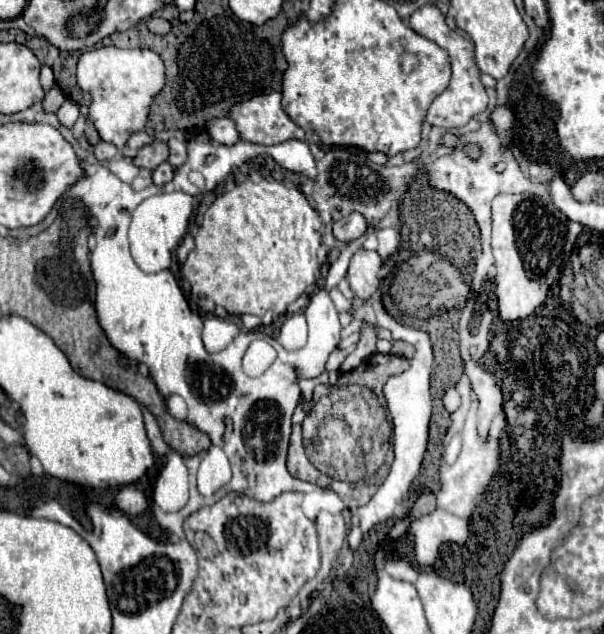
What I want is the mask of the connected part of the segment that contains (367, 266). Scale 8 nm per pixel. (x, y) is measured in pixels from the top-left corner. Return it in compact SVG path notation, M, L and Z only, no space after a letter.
M358 250L352 256L346 278L350 282L350 290L354 292L354 296L358 296L360 300L366 300L366 298L370 298L370 294L374 290L378 290L380 268L382 268L382 258L378 252Z

